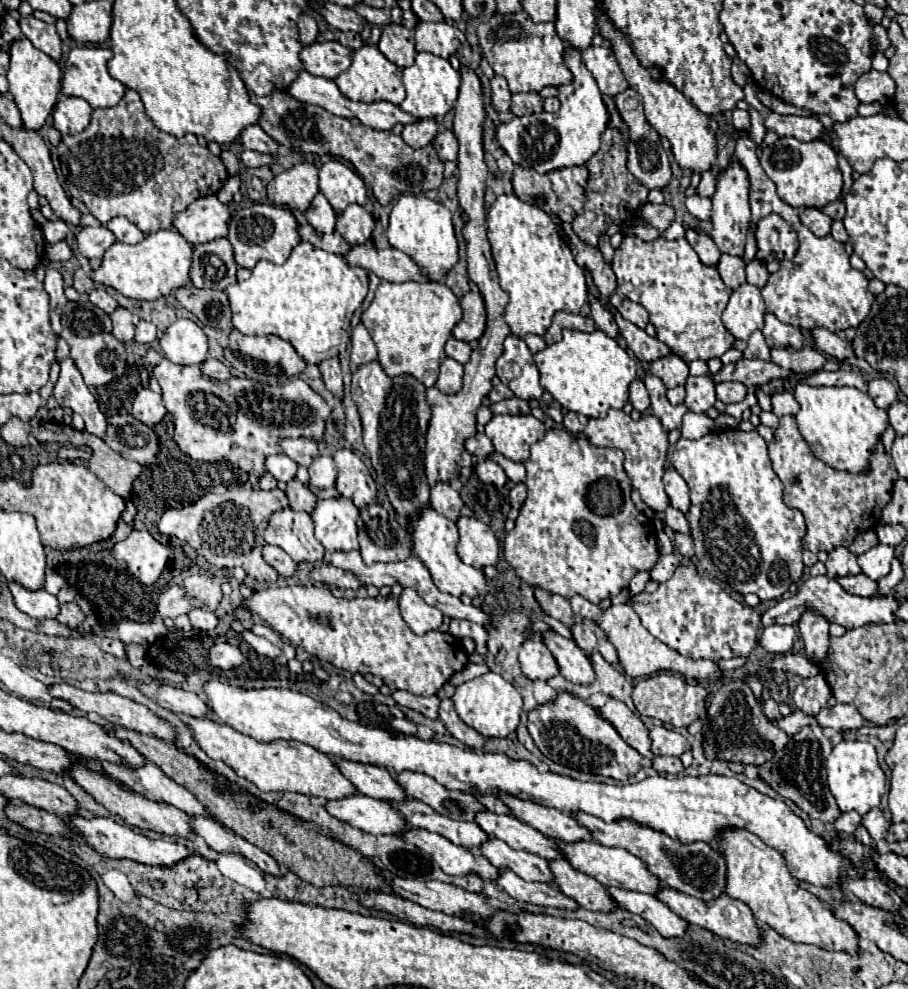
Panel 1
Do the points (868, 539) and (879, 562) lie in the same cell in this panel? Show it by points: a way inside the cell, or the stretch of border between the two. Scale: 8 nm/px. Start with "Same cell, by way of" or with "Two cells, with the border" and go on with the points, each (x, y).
Two cells, with the border (858, 557), (861, 556), (861, 554), (867, 552), (867, 550), (874, 548), (875, 546), (877, 546), (877, 544), (880, 543)

